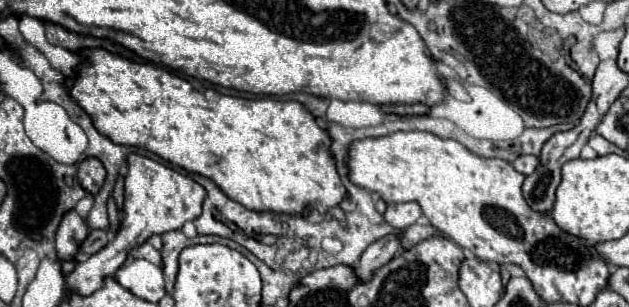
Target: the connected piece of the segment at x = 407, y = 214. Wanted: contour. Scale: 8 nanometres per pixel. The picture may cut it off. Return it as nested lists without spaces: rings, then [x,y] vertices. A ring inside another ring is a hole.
[[[406,202],[406,204],[388,204],[384,212],[384,220],[398,230],[406,230],[408,226],[416,224],[416,220],[422,216],[422,210],[416,202]]]

